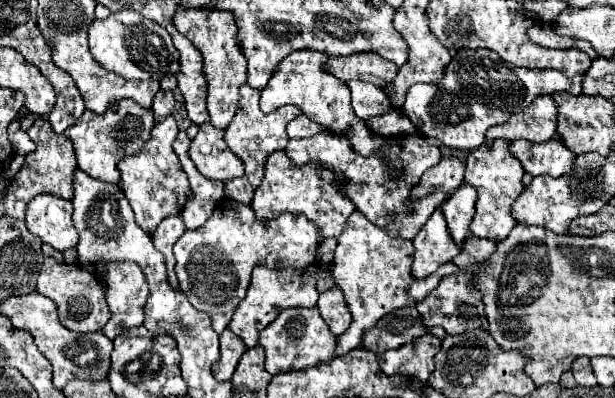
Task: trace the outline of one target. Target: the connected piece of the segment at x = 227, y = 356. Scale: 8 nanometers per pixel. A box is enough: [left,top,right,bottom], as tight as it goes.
[214,330,248,382]

